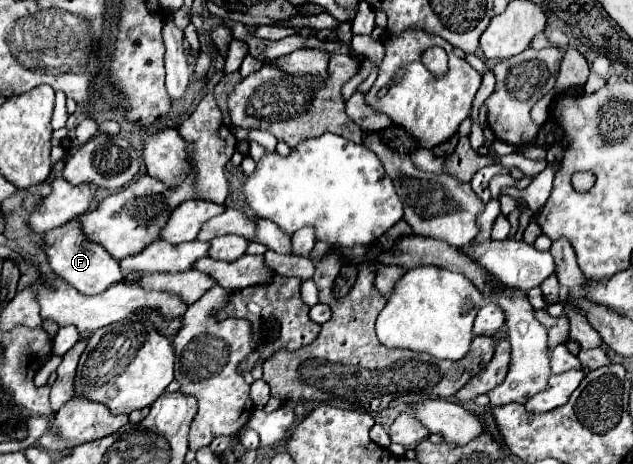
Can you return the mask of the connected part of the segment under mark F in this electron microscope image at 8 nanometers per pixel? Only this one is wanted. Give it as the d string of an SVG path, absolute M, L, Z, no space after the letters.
M71 219L67 223L63 223L61 227L41 233L39 239L41 239L43 251L49 259L51 269L61 279L65 279L69 285L73 285L79 293L85 293L85 295L103 293L113 283L123 279L119 263L101 245L95 245L93 241L89 241L89 237L85 235L85 231L81 227L81 221L77 221L77 219Z

